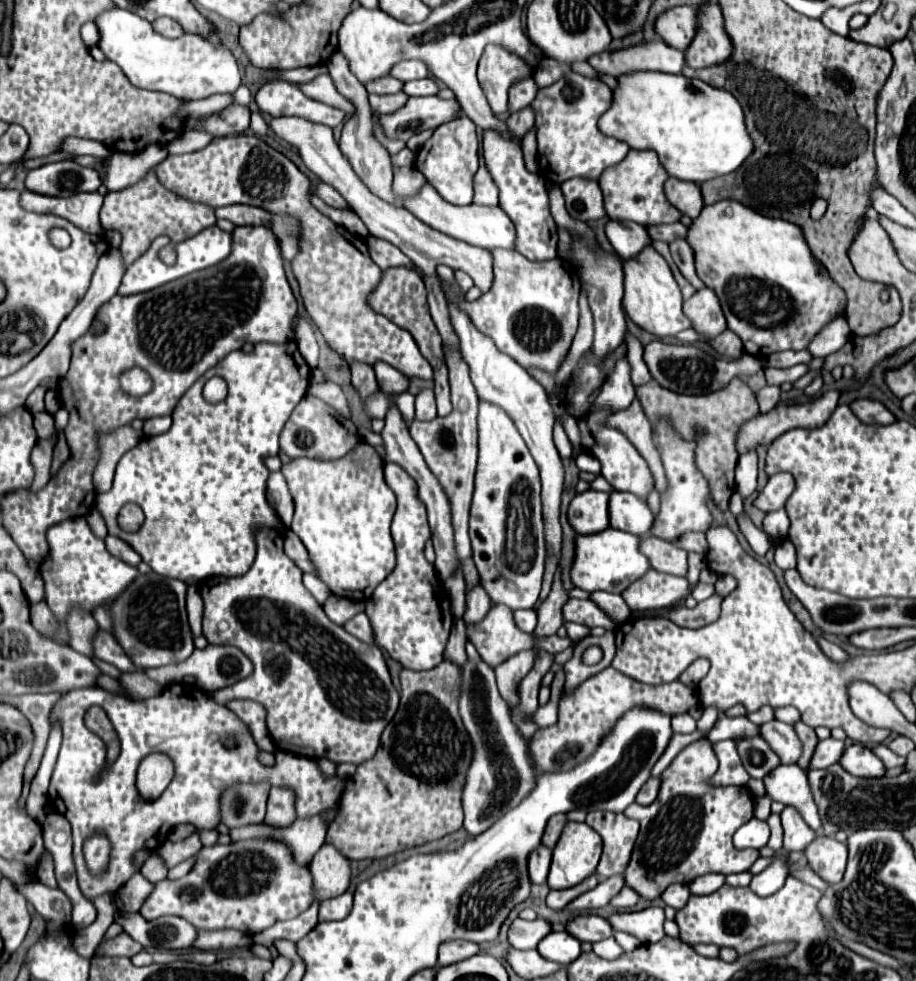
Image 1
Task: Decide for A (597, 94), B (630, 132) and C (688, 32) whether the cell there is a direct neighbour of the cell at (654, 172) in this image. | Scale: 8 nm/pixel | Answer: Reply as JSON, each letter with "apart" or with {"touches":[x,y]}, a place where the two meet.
{"A":{"touches":[614,164]},"B":{"touches":[657,156]},"C":"apart"}

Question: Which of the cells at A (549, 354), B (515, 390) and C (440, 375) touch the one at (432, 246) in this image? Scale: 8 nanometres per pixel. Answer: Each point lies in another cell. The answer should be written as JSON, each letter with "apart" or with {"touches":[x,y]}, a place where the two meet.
{"A":{"touches":[492,271]},"B":{"touches":[444,265]},"C":{"touches":[422,278]}}

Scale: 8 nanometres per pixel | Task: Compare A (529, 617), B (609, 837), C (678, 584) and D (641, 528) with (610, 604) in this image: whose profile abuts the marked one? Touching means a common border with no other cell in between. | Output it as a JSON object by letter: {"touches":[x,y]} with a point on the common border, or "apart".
{"A":"apart","B":"apart","C":{"touches":[625,602]},"D":"apart"}

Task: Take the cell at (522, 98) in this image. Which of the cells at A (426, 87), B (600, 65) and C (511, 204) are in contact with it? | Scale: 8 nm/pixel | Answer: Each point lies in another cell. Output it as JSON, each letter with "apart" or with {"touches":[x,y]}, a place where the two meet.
{"A":"apart","B":"apart","C":"apart"}

